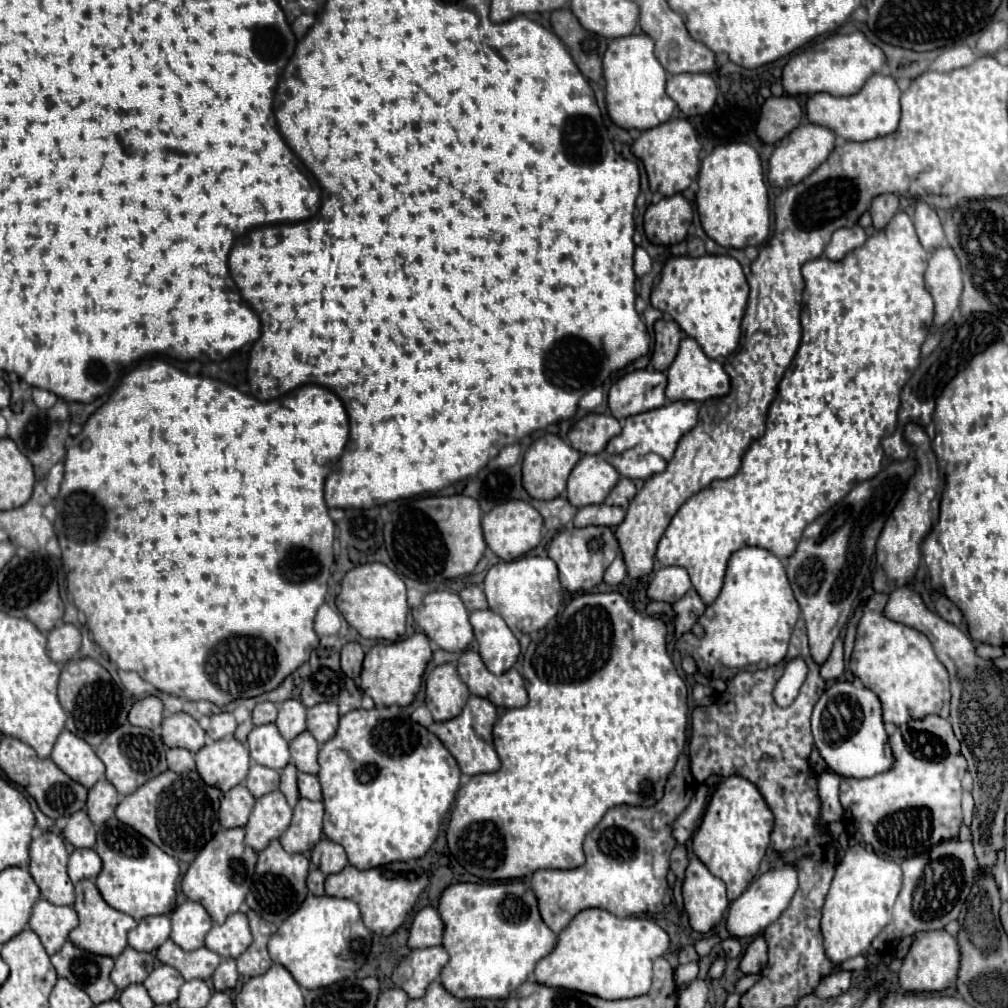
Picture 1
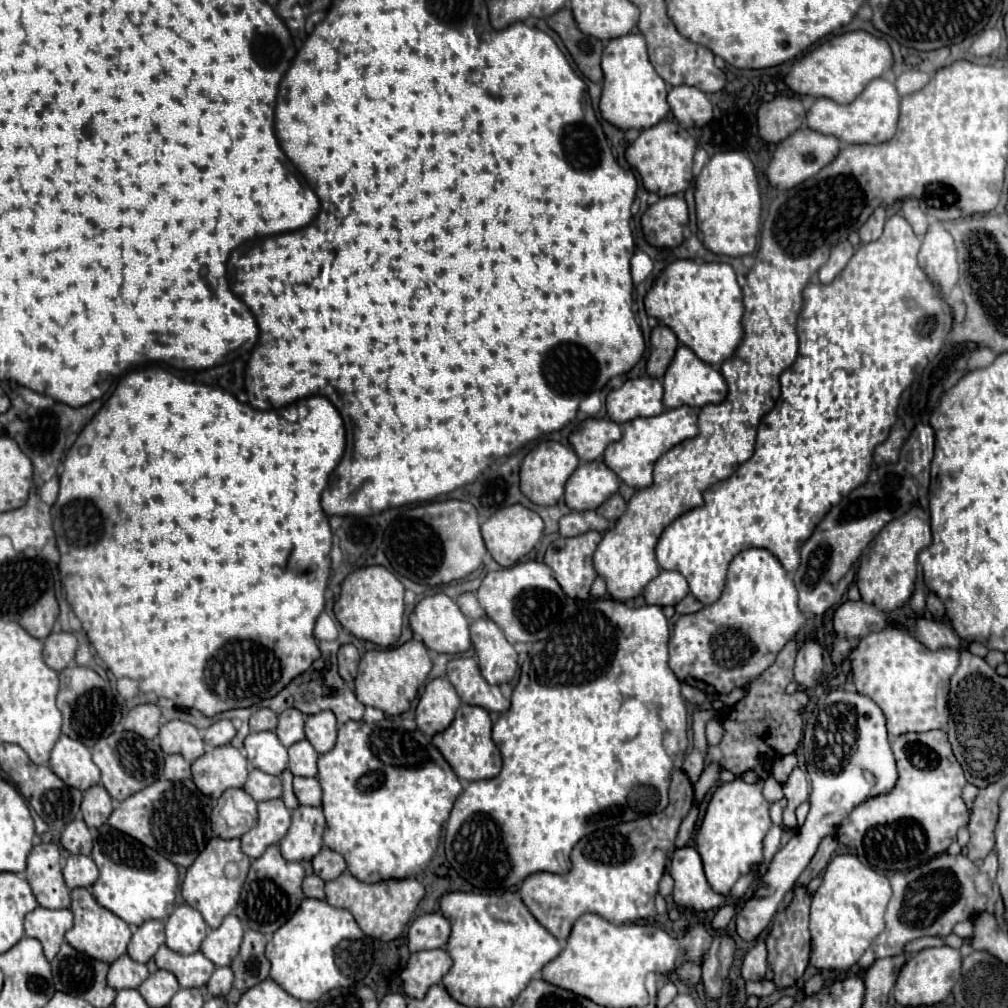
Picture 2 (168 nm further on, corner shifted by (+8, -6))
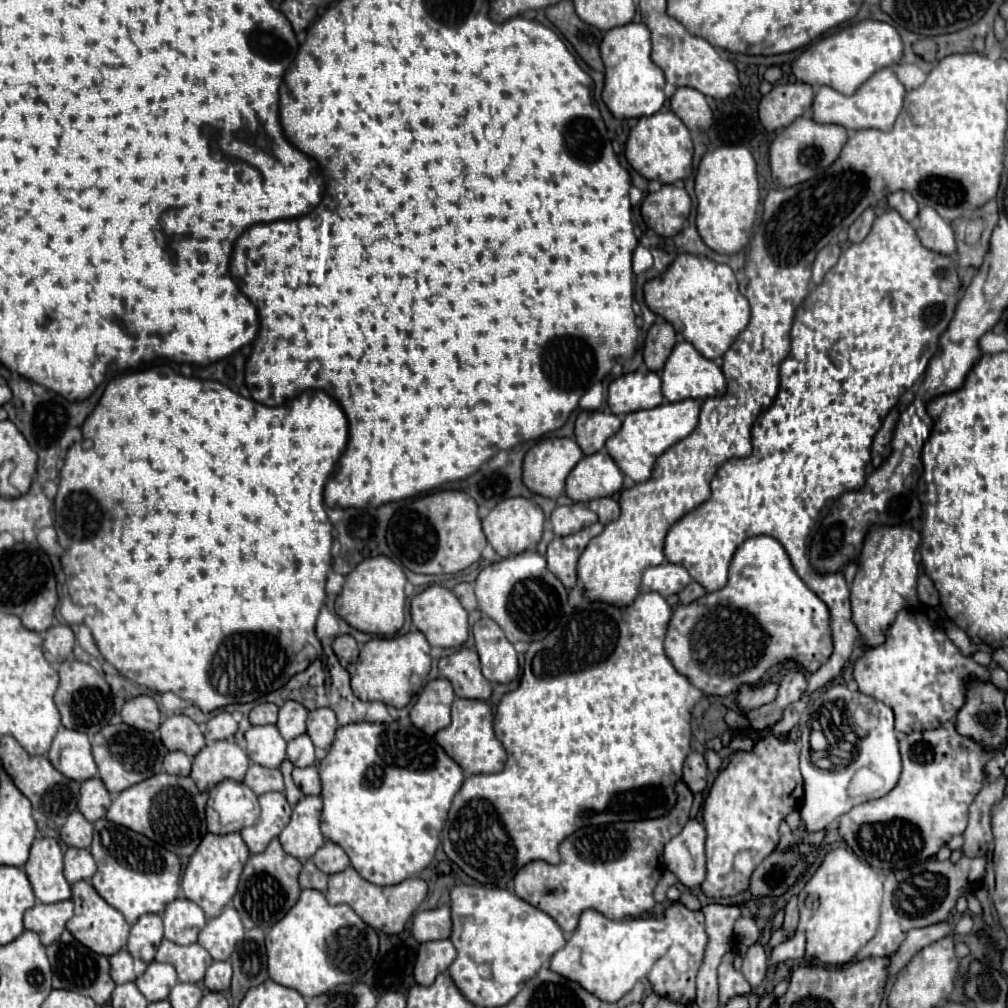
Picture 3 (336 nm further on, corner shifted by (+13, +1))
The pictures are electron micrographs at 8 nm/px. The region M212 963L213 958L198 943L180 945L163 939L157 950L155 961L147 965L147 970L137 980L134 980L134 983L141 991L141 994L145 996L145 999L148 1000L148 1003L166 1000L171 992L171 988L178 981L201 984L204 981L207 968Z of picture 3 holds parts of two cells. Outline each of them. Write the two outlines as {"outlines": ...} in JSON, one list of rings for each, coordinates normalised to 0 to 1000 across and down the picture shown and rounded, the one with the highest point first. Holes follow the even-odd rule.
{"outlines":[[[[162,932],[156,942],[154,953],[172,957],[177,973],[199,976],[205,960],[211,955],[211,950],[196,936],[179,938]]],[[[156,953],[147,956],[141,968],[133,972],[147,995],[167,991],[170,980],[176,974],[177,969],[173,958]]]]}

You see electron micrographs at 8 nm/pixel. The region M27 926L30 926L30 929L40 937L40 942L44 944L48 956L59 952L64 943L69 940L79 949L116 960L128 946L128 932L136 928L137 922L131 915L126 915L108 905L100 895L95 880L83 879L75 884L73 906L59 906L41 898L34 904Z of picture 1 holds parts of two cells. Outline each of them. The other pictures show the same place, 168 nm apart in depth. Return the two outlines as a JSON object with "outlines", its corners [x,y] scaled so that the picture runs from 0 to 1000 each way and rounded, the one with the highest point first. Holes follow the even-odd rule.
{"outlines":[[[[82,872],[82,874],[77,874],[74,877],[74,895],[72,899],[75,907],[77,907],[78,917],[69,924],[68,934],[78,941],[115,952],[121,946],[123,940],[127,938],[127,925],[135,921],[136,915],[130,908],[125,908],[125,906],[121,906],[121,904],[107,898],[99,888],[94,873]]],[[[41,891],[34,897],[27,919],[40,930],[48,948],[52,948],[68,933],[69,924],[77,917],[73,899],[59,899]]]]}

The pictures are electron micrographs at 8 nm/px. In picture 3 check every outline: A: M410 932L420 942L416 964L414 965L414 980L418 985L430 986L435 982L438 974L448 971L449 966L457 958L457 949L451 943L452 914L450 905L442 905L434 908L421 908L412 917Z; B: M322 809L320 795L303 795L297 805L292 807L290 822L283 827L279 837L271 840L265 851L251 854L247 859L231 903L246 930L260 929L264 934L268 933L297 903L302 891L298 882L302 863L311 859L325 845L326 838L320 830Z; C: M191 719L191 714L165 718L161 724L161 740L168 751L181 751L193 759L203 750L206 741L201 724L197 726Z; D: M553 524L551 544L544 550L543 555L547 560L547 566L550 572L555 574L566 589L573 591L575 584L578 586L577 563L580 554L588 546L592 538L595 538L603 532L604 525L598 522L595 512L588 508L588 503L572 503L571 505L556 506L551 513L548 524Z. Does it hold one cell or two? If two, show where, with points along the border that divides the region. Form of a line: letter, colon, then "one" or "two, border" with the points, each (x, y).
A: two, border (449, 939), (441, 938), (420, 943)
B: two, border (278, 838), (282, 847), (288, 853), (294, 855), (301, 863)
C: one
D: two, border (597, 521), (574, 533), (553, 537)

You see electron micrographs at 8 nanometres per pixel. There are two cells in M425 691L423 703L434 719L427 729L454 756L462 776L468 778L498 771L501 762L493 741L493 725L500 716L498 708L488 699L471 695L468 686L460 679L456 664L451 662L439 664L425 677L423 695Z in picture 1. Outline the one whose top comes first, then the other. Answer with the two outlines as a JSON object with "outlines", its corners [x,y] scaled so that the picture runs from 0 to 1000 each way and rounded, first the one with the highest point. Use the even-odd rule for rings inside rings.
{"outlines":[[[[447,657],[436,659],[421,674],[420,697],[429,707],[431,716],[444,715],[457,707],[466,692],[464,681],[457,676],[453,661]]],[[[467,689],[453,711],[444,715],[430,716],[424,723],[437,733],[452,753],[458,770],[464,772],[496,763],[497,756],[489,735],[489,719],[495,710],[496,705],[486,694]]]]}

